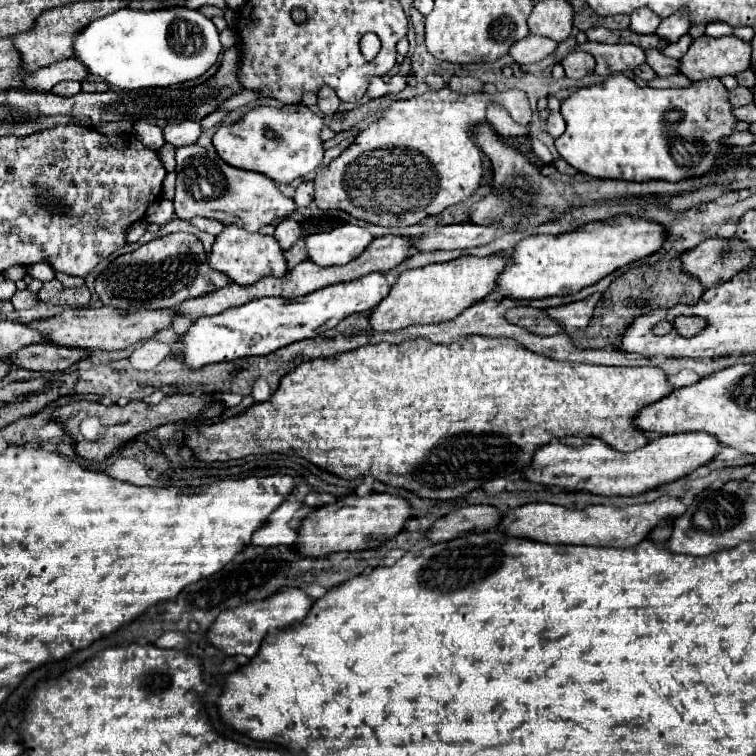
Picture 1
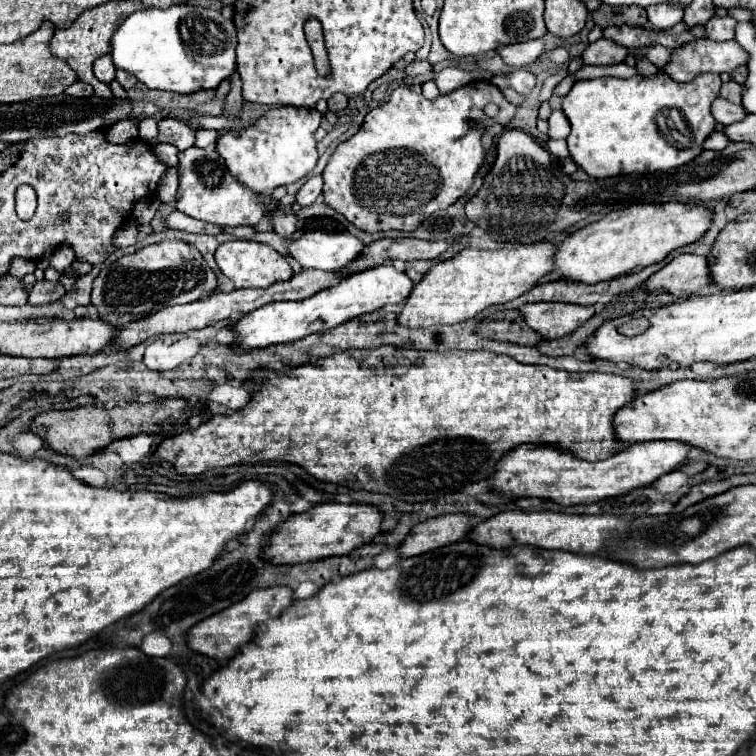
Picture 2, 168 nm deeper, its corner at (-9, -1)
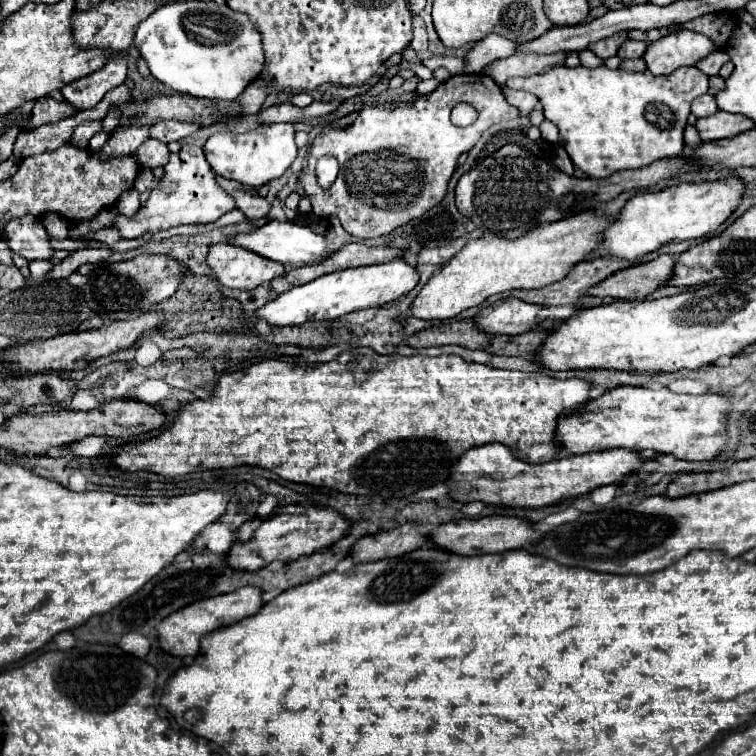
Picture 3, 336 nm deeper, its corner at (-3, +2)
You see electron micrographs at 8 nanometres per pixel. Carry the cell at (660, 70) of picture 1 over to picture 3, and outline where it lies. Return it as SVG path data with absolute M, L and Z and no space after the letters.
M627 40L621 44L621 48L617 50L619 58L641 58L645 52L647 44L645 42L637 42L637 40Z

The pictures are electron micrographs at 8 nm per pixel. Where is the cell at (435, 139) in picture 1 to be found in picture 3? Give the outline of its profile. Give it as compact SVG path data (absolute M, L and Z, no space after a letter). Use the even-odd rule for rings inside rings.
M459 74L451 76L447 82L439 84L431 94L415 98L413 106L409 108L397 108L397 110L383 110L383 108L363 108L357 116L357 120L347 126L347 128L333 128L325 126L323 132L313 140L311 150L309 150L309 162L307 166L297 174L305 194L309 196L313 204L313 212L317 216L337 216L343 224L343 228L359 238L377 238L383 234L393 232L395 228L407 224L413 218L419 218L425 214L431 206L439 204L447 192L447 184L457 168L457 158L471 150L479 136L491 126L501 120L511 120L517 118L519 110L511 104L507 104L501 88L485 74ZM459 102L467 102L477 110L477 120L475 124L467 128L455 128L449 120L451 108ZM331 154L339 160L339 176L337 182L329 188L323 190L319 188L315 180L315 162Z

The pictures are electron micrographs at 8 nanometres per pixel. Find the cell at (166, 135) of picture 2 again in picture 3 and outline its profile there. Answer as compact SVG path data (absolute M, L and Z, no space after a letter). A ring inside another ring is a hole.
M141 126L141 128L117 128L107 144L95 152L99 154L99 158L107 160L107 158L121 158L121 156L131 156L135 154L135 150L149 138L149 126ZM105 150L105 152L103 152Z

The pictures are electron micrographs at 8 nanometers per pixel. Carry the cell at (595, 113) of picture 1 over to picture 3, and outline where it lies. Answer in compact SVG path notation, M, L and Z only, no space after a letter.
M555 66L537 76L509 78L505 86L535 94L543 106L545 118L559 128L559 138L565 144L565 150L573 160L573 164L591 178L603 178L617 170L639 168L661 158L679 156L685 146L683 128L691 112L691 102L707 92L709 78L695 66L679 68L671 76L653 76L649 70L645 72L625 72L619 68L609 70L605 66L599 68Z

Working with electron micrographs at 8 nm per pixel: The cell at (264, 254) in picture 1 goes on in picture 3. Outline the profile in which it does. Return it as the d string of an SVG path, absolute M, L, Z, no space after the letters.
M231 244L209 246L207 264L213 270L219 284L239 290L253 290L285 274L283 264L265 260L255 252Z

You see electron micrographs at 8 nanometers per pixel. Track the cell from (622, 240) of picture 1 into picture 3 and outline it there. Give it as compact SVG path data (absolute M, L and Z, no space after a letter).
M727 178L715 182L683 182L659 192L635 194L621 210L621 216L605 230L605 238L597 248L597 256L635 260L663 244L707 236L715 232L733 214L733 210L737 210L745 190L747 186L741 178Z

